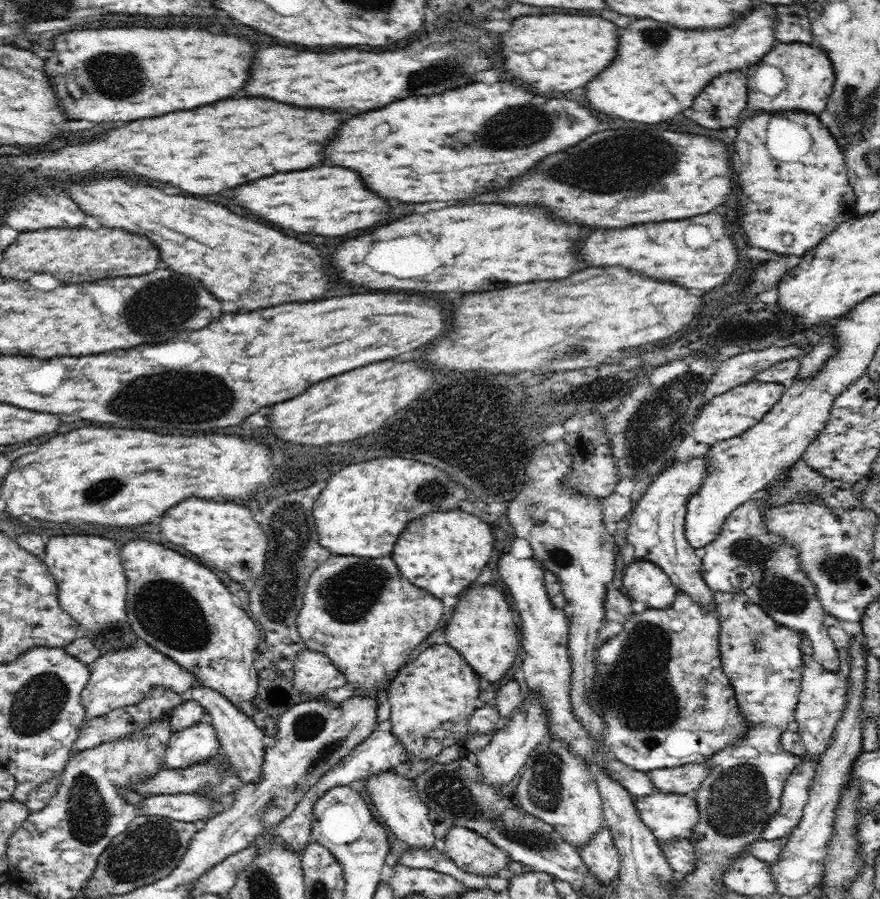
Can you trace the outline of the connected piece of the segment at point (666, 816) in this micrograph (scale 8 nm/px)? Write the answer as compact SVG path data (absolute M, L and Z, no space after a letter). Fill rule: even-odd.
M656 791L648 796L634 797L635 807L641 821L654 833L658 845L667 843L672 839L686 838L689 840L699 819L699 808L693 794L662 794Z

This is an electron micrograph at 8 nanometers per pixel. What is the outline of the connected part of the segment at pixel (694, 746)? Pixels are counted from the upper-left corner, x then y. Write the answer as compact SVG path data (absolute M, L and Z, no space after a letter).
M678 591L667 609L647 608L629 616L624 628L598 649L596 678L588 700L606 723L603 742L618 761L646 773L686 763L700 764L746 734L749 723L740 711L731 681L723 672L718 634L720 619L715 601L704 607L688 593Z

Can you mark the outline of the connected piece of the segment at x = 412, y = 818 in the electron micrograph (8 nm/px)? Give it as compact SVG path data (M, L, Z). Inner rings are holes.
M390 769L366 776L364 781L372 803L384 818L385 825L396 841L414 848L435 848L438 845L435 842L434 825L429 819L430 808L420 799L415 780L406 779L394 773L394 769Z

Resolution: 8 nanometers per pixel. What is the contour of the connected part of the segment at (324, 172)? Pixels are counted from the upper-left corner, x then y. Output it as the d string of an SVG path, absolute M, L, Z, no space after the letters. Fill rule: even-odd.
M318 166L318 168L300 170L300 172L280 172L276 176L260 178L252 184L244 184L244 186L236 188L234 200L240 206L246 206L256 216L268 220L270 224L290 228L290 230L296 230L302 234L314 232L314 234L322 234L322 236L354 234L354 230L372 228L374 224L378 224L380 220L384 220L390 214L390 206L388 206L386 198L382 198L382 196L378 198L372 190L368 190L366 184L362 182L362 178L358 176L358 172L354 172L350 168L340 168L340 166Z

